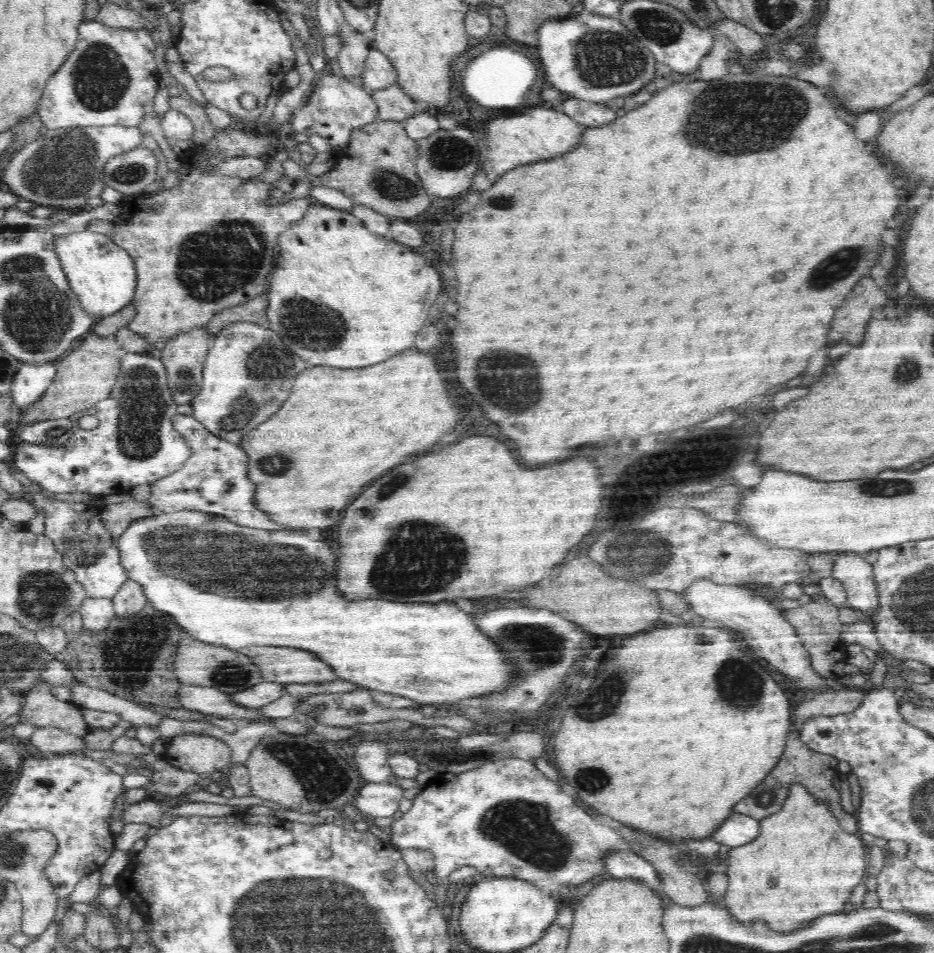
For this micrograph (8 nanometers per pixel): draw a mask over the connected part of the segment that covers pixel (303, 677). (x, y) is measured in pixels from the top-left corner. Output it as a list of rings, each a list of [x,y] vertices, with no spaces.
[[[256,645],[247,646],[239,651],[254,661],[266,681],[282,684],[324,684],[338,680],[334,669],[310,651]]]

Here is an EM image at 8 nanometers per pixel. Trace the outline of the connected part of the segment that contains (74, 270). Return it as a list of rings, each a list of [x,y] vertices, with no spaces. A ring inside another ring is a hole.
[[[84,229],[56,236],[54,248],[71,289],[85,312],[105,317],[129,305],[135,295],[136,267],[134,259],[111,238]]]

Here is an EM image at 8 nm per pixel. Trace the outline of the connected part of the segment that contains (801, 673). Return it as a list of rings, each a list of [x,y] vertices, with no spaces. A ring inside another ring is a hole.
[[[709,580],[694,582],[686,592],[686,600],[692,606],[690,614],[698,614],[701,619],[718,622],[716,628],[728,628],[743,632],[745,645],[754,650],[756,656],[764,658],[769,666],[782,672],[796,689],[818,690],[829,684],[827,679],[814,671],[810,653],[796,634],[794,626],[786,621],[780,608],[771,601],[764,600],[754,587],[724,586]]]

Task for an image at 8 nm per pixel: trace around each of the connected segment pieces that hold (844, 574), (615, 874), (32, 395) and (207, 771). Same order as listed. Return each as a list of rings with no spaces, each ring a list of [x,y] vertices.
[[[842,553],[834,562],[830,576],[845,585],[846,606],[861,610],[868,618],[878,610],[878,591],[873,565],[866,562],[859,553]]]
[[[615,851],[604,858],[606,874],[613,879],[635,879],[656,891],[661,888],[661,879],[656,867],[644,857],[632,851]]]
[[[22,364],[14,381],[12,381],[11,394],[13,406],[20,411],[24,406],[32,406],[40,401],[46,393],[46,387],[52,384],[57,374],[56,364]]]
[[[189,733],[172,737],[161,760],[182,770],[216,777],[227,769],[231,754],[221,739]]]

